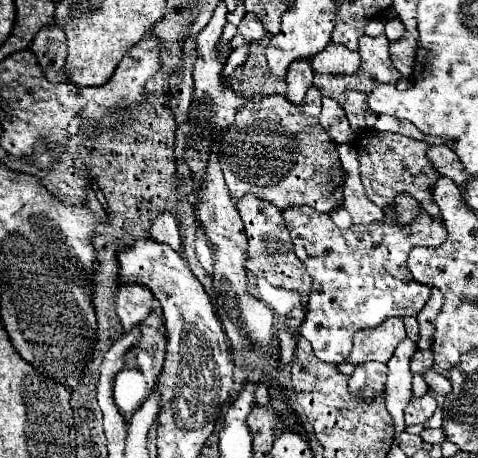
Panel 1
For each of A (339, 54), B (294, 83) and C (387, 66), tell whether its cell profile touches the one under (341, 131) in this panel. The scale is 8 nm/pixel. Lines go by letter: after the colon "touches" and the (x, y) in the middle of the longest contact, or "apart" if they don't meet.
A: apart
B: apart
C: touches (343, 110)

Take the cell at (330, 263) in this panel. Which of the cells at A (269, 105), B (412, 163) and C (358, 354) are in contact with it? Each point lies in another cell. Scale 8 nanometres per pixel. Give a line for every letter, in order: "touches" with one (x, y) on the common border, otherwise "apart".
A: touches (308, 205)
B: touches (431, 215)
C: touches (369, 327)

